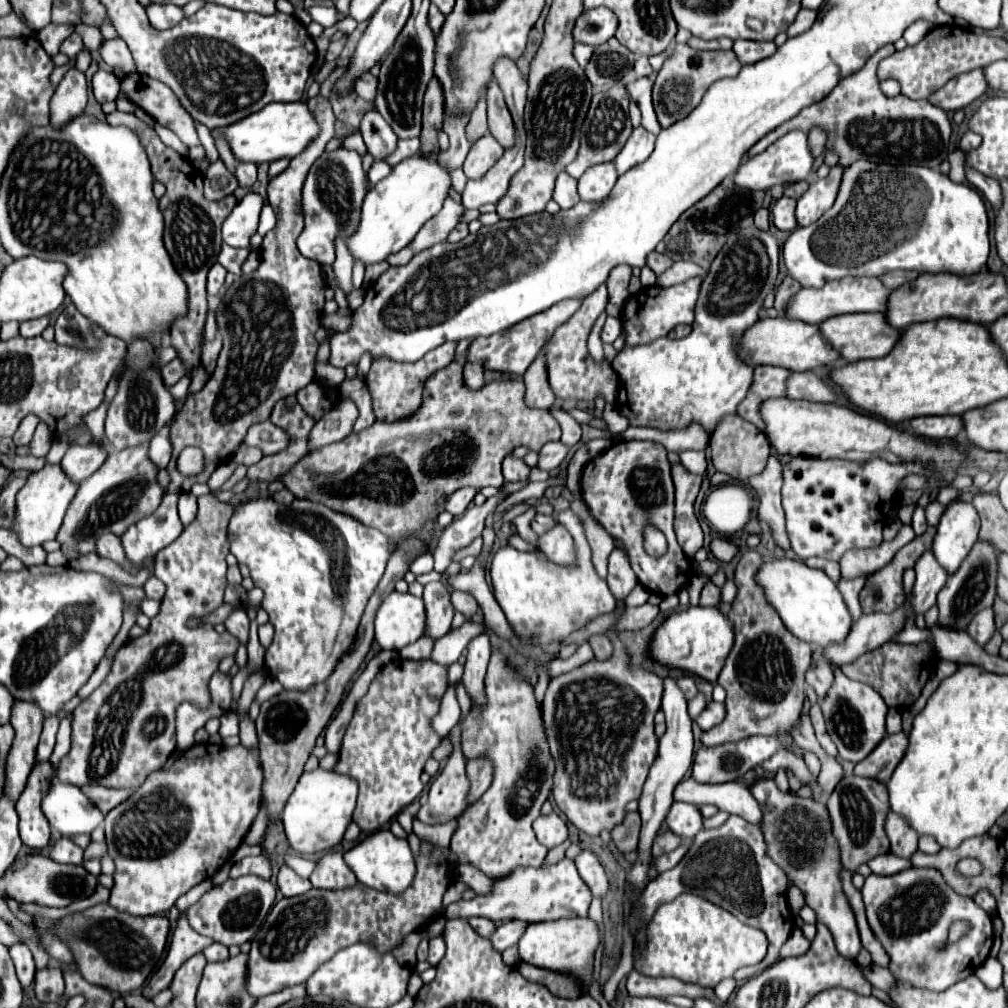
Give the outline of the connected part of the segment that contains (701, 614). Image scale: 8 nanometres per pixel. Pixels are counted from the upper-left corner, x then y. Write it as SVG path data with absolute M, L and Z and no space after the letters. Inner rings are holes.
M688 607L682 611L670 613L664 623L656 629L648 643L648 657L668 669L680 669L684 673L702 677L710 683L716 683L724 659L732 649L734 631L718 607Z

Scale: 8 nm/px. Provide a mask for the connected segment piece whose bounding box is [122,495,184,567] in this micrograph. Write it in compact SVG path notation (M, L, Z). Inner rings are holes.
M166 495L152 515L140 519L124 533L124 551L128 559L138 567L148 555L156 555L162 547L170 545L184 531L176 503L178 495Z

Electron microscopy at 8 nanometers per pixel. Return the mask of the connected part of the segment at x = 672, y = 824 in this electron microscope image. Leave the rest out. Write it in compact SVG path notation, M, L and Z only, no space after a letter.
M674 803L666 817L666 825L678 837L694 837L702 829L702 815L696 805Z

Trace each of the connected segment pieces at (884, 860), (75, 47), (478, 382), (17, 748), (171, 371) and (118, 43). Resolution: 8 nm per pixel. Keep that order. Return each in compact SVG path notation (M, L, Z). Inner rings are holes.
M886 853L886 855L880 855L880 857L872 859L868 865L876 875L894 875L894 873L900 873L900 871L908 869L910 867L910 859Z
M72 33L64 43L62 43L62 53L66 53L68 57L76 57L80 51L84 49L82 37L78 33Z
M468 363L464 367L464 383L470 389L480 389L484 385L484 369L478 363Z
M14 701L10 725L16 735L6 763L6 791L16 801L26 787L26 779L36 763L36 747L42 733L44 713L36 703Z
M176 357L172 359L168 365L162 367L162 381L166 383L166 387L172 387L176 381L180 381L180 377L184 377L184 365L182 361Z
M118 37L116 39L104 39L104 43L100 47L100 55L110 67L120 65L126 75L128 75L128 71L136 71L134 63L132 63L132 55L130 55L126 43Z

